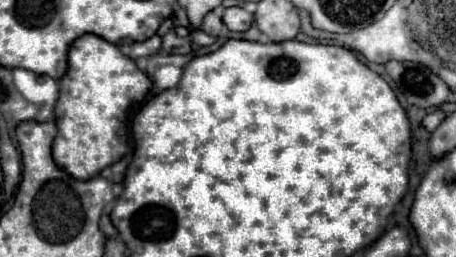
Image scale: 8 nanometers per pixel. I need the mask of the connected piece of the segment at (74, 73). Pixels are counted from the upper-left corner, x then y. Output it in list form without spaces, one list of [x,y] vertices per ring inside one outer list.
[[[84,34],[72,42],[68,72],[58,80],[60,96],[54,108],[58,134],[52,146],[60,170],[78,180],[90,180],[102,168],[118,162],[126,152],[126,126],[134,102],[142,102],[152,82],[114,44],[96,34]]]

